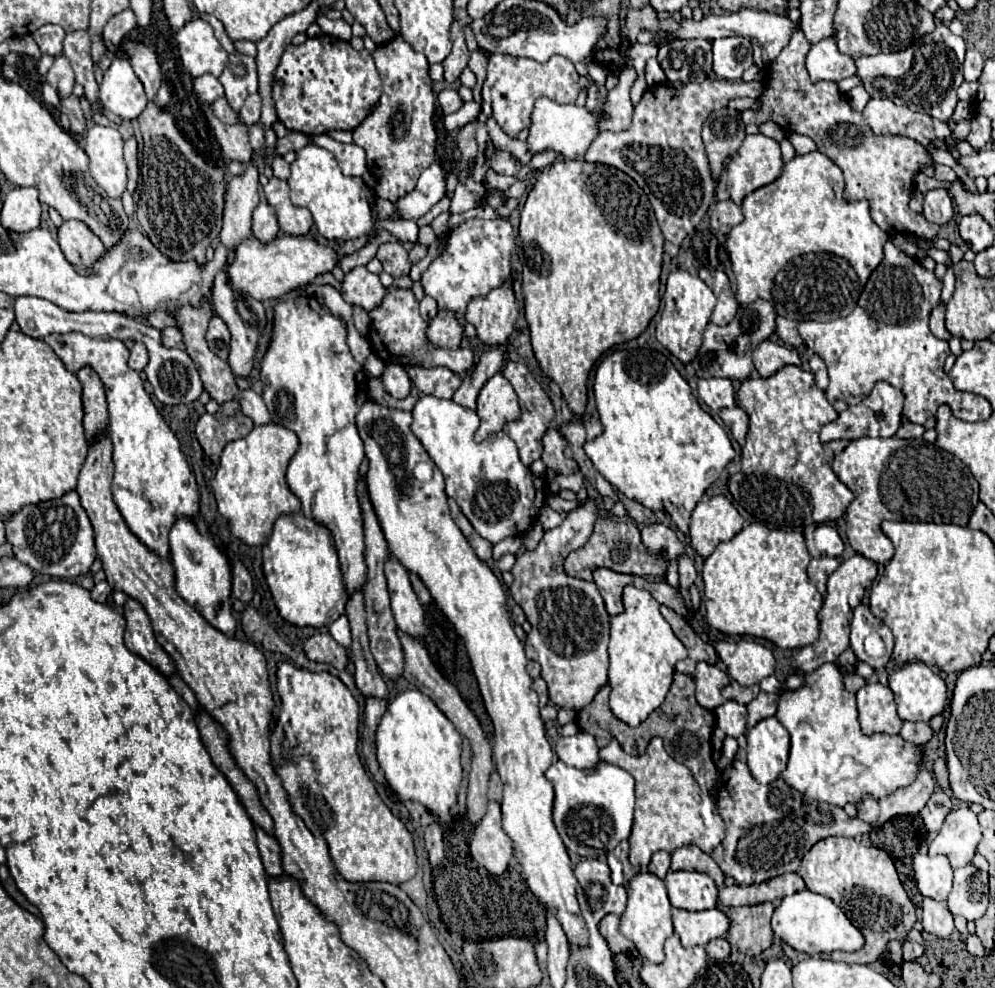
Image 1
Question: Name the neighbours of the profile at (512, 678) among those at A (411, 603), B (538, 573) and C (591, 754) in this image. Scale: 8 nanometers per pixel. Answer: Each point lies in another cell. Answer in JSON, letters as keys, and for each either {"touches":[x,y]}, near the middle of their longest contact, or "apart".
{"A":{"touches":[400,563]},"B":{"touches":[524,650]},"C":{"touches":[553,750]}}

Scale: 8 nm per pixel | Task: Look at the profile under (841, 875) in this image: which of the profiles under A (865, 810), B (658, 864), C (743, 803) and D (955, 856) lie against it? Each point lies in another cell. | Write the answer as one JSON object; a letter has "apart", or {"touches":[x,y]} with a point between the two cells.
{"A":"apart","B":"apart","C":{"touches":[823,839]},"D":"apart"}

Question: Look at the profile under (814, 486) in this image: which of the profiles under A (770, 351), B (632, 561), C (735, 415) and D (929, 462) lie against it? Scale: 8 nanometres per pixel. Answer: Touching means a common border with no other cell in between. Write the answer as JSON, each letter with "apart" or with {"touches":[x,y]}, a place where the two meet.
{"A":{"touches":[780,369]},"B":"apart","C":{"touches":[748,422]},"D":{"touches":[842,483]}}

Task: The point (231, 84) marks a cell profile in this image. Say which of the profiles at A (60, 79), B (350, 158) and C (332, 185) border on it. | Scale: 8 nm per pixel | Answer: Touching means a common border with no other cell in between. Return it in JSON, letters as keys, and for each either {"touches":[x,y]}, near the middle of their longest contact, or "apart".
{"A":"apart","B":"apart","C":"apart"}

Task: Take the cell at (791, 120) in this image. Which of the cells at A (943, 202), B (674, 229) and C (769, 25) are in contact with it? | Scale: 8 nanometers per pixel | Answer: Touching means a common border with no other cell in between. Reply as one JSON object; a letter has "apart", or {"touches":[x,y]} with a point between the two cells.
{"A":{"touches":[930,221]},"B":{"touches":[763,88]},"C":{"touches":[782,48]}}

